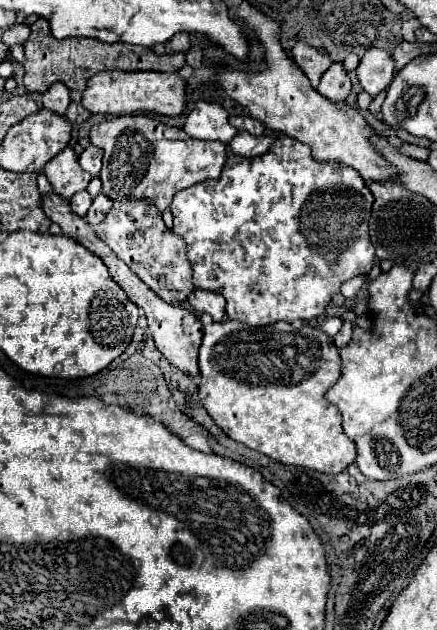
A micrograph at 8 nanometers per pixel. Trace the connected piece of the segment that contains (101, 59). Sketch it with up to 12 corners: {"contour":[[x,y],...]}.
{"contour":[[46,19],[24,43],[24,85],[84,91],[106,69],[178,71],[184,53],[56,39]]}

